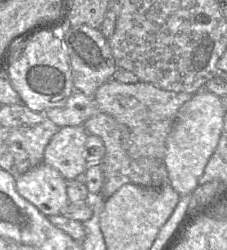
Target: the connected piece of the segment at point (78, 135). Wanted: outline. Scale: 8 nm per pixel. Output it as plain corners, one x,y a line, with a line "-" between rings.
83,125
66,126
52,136
44,149
43,162
67,180
74,180
87,169
85,142
88,133

